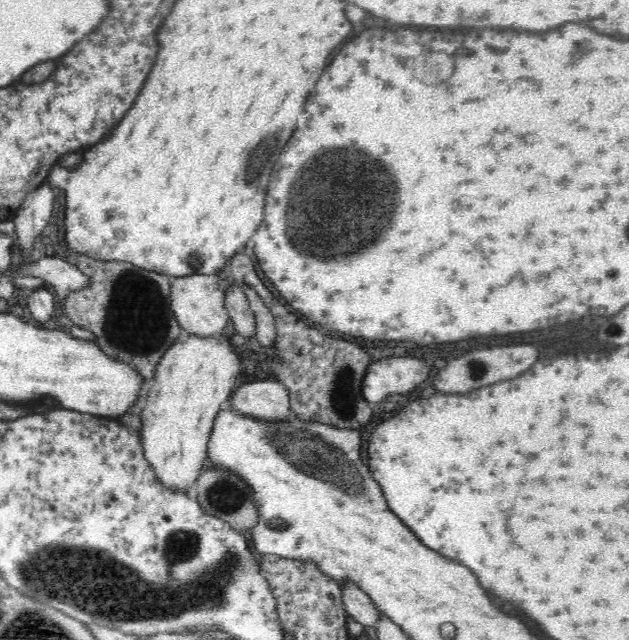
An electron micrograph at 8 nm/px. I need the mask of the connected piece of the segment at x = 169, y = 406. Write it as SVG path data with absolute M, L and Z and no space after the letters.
M189 334L186 340L177 340L164 353L158 363L154 385L148 392L146 404L140 406L136 413L140 415L142 430L139 432L140 442L146 461L153 467L157 480L167 488L193 493L194 486L203 470L207 456L207 444L214 420L218 413L228 403L232 390L238 385L238 377L242 374L240 356L236 354L232 343L226 335L213 334L209 337Z

